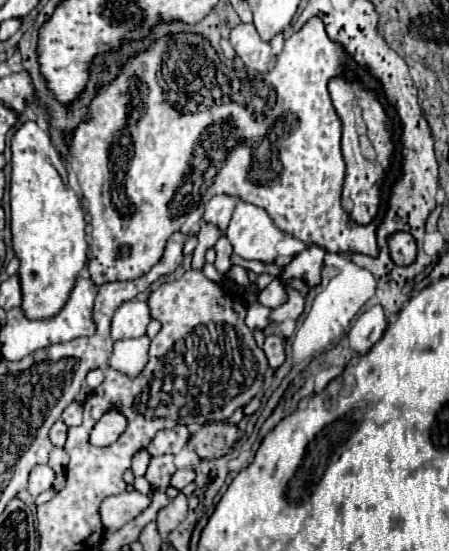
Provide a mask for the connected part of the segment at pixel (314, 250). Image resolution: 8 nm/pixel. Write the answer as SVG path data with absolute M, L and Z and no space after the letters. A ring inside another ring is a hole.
M308 245L304 251L296 253L288 265L284 265L280 275L302 275L308 287L320 283L320 269L324 265L324 249L318 245Z

